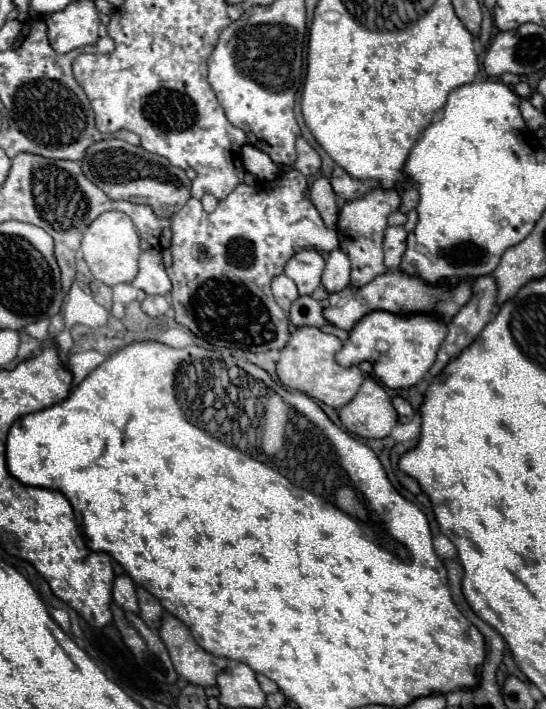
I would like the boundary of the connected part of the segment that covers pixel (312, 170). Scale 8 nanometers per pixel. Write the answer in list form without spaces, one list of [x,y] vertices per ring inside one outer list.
[[[298,137],[298,141],[296,141],[296,151],[298,151],[298,159],[292,167],[298,169],[300,173],[304,173],[306,177],[318,175],[320,173],[320,155],[302,137]]]

